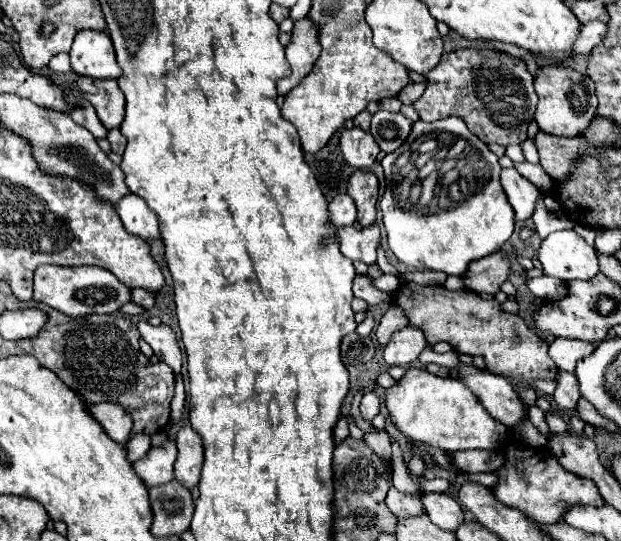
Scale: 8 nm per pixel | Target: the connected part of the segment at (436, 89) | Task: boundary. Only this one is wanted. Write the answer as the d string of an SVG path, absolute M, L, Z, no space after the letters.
M458 49L452 53L444 53L440 63L428 73L428 87L422 97L414 103L414 109L418 111L422 121L436 121L450 115L462 117L468 129L488 145L520 145L528 139L526 129L534 119L536 103L538 97L532 85L532 75L526 71L526 63L522 59L510 57L496 49Z

